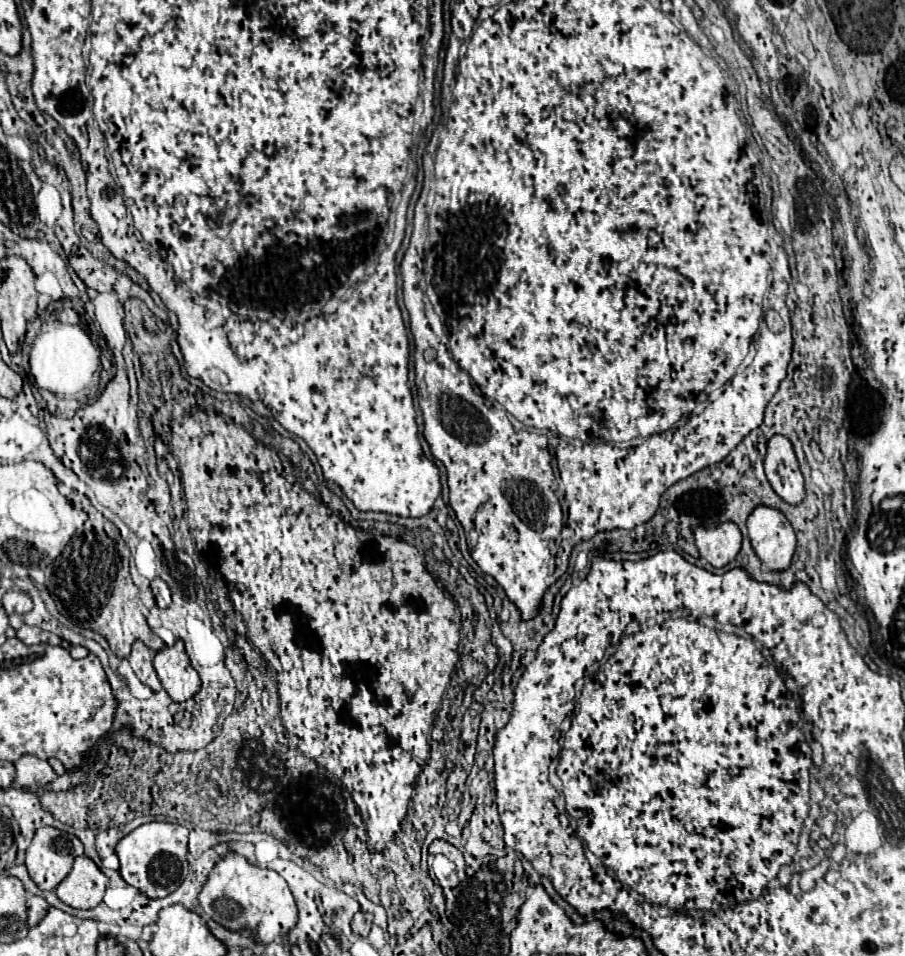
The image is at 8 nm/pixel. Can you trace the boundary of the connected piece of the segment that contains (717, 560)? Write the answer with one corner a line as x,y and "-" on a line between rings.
726,522
726,524
718,524
716,528
694,526
692,532
698,542
696,548
698,548
700,556
706,558
714,568
726,566
740,552
742,534
736,524

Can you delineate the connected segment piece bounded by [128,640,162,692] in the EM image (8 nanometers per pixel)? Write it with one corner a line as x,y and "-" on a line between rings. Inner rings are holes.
136,640
136,642
132,644
132,652
130,652
130,656
128,656
128,662
130,662
130,666
134,668
136,676
138,676
146,686
150,686
154,692
158,692
158,690
162,690
162,686
160,686
160,680
158,680
158,676
156,676
154,666
152,666
154,654
156,654
154,650
150,650
146,644
142,644
140,640

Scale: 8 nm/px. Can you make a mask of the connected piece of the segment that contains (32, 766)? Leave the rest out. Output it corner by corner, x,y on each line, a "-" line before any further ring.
26,754
16,762
16,784
20,788
36,790
40,786
50,784
54,778
56,778
56,772
46,760

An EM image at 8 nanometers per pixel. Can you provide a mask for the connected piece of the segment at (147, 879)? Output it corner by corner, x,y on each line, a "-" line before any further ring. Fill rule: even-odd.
168,822
142,824
118,842
116,854
120,858
120,874
130,886
138,888
148,898
164,898
186,880
188,828

